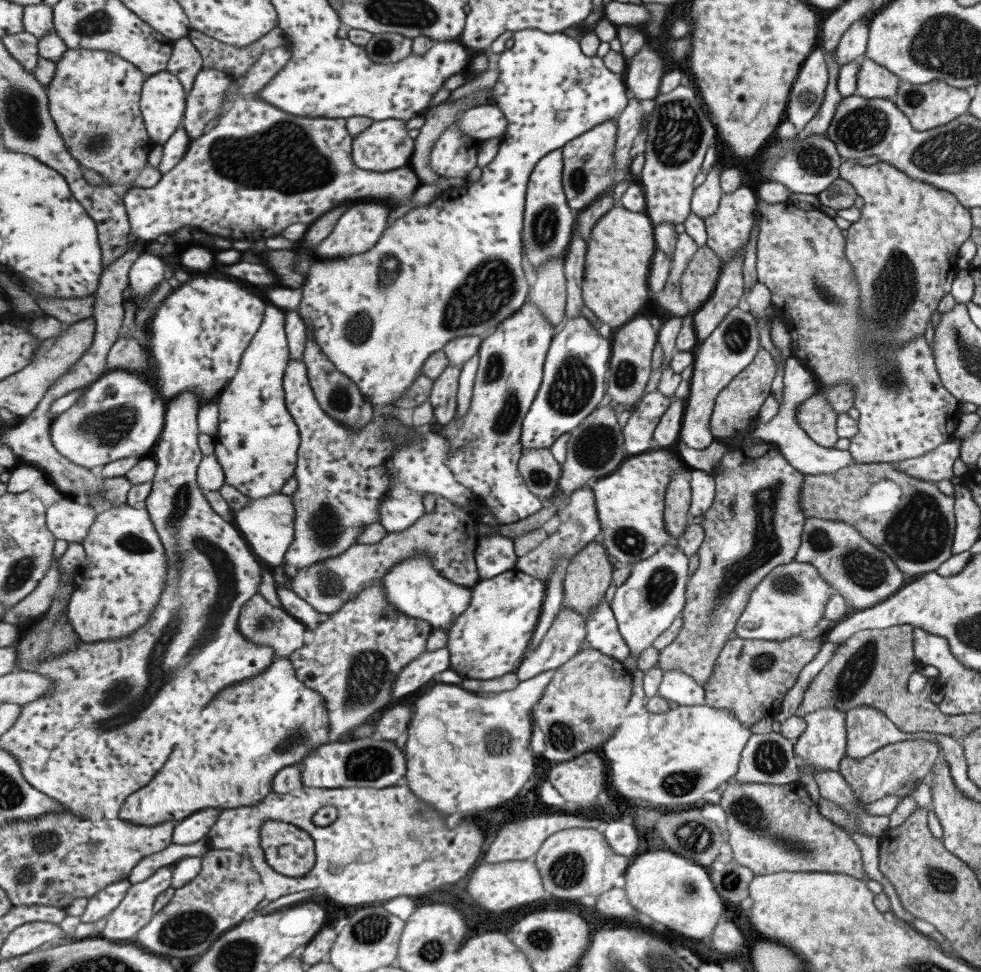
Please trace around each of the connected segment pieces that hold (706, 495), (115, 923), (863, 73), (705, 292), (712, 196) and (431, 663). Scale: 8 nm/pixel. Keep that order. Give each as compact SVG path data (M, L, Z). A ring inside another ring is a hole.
M693 469L691 478L690 519L699 519L712 506L716 495L716 484L710 472Z
M175 864L164 866L146 881L133 884L124 902L107 917L99 936L117 942L135 940L140 936L141 931L155 917L157 897L172 887L174 868Z
M862 56L857 71L857 84L854 95L863 98L886 98L893 101L900 80L884 66Z
M707 245L701 246L682 274L682 297L694 313L714 289L721 262Z
M716 160L712 167L705 171L705 180L693 190L693 196L691 196L691 212L699 218L707 218L711 216L718 207L719 199L722 192L719 186L719 175L721 168L717 166L719 161Z
M445 647L441 650L426 650L409 666L403 669L394 686L395 698L403 698L428 688L434 684L435 674L441 674L452 668L451 651Z

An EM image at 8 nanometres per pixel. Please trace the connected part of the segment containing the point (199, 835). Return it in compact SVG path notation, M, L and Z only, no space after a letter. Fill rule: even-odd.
M223 807L198 810L195 814L185 818L184 821L177 823L173 843L189 845L207 838L223 811Z

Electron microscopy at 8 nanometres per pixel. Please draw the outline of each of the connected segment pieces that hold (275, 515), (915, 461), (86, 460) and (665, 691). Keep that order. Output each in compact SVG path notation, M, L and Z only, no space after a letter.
M275 494L265 498L251 499L245 508L235 510L235 526L242 532L257 558L272 570L285 564L285 555L296 539L296 504L291 496Z
M951 435L949 441L917 458L901 460L893 463L903 474L911 478L918 478L925 482L936 484L939 480L951 481L953 476L953 462L959 457L961 438Z
M115 369L106 372L93 382L90 389L71 409L53 419L50 430L51 439L53 439L55 449L61 455L87 469L105 466L111 462L130 457L145 458L152 455L161 436L163 436L167 414L167 399L156 390L145 374L130 369Z
M679 669L664 671L659 694L678 706L704 705L704 690Z

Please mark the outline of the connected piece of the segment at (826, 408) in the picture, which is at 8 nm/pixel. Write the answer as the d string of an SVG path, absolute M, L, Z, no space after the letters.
M818 387L813 395L809 395L809 398L800 402L795 409L797 425L799 425L801 431L803 431L808 438L811 438L815 444L822 446L822 448L832 448L838 440L837 434L835 434L836 415L836 412L828 403L826 396L822 395Z

